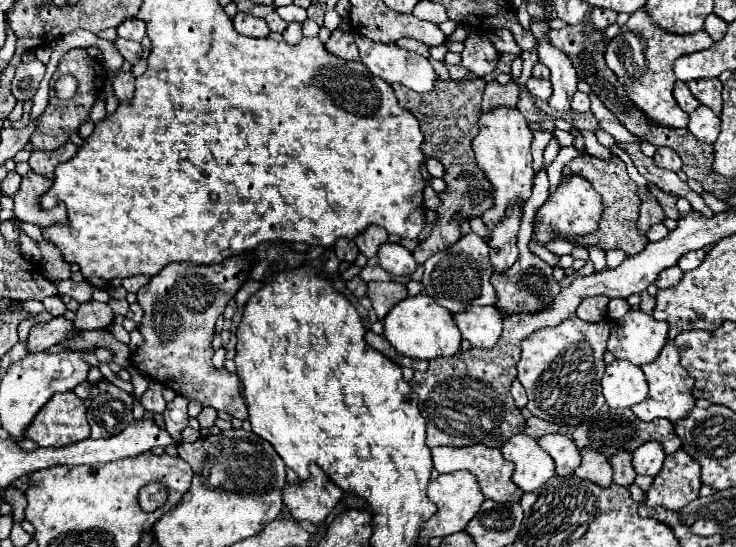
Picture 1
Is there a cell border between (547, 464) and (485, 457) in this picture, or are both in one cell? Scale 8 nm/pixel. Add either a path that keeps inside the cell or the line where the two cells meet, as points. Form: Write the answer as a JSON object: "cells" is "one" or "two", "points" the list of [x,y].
{"cells":"two","points":[[500,449],[502,456],[513,464],[512,482],[520,490],[523,490],[523,493]]}

